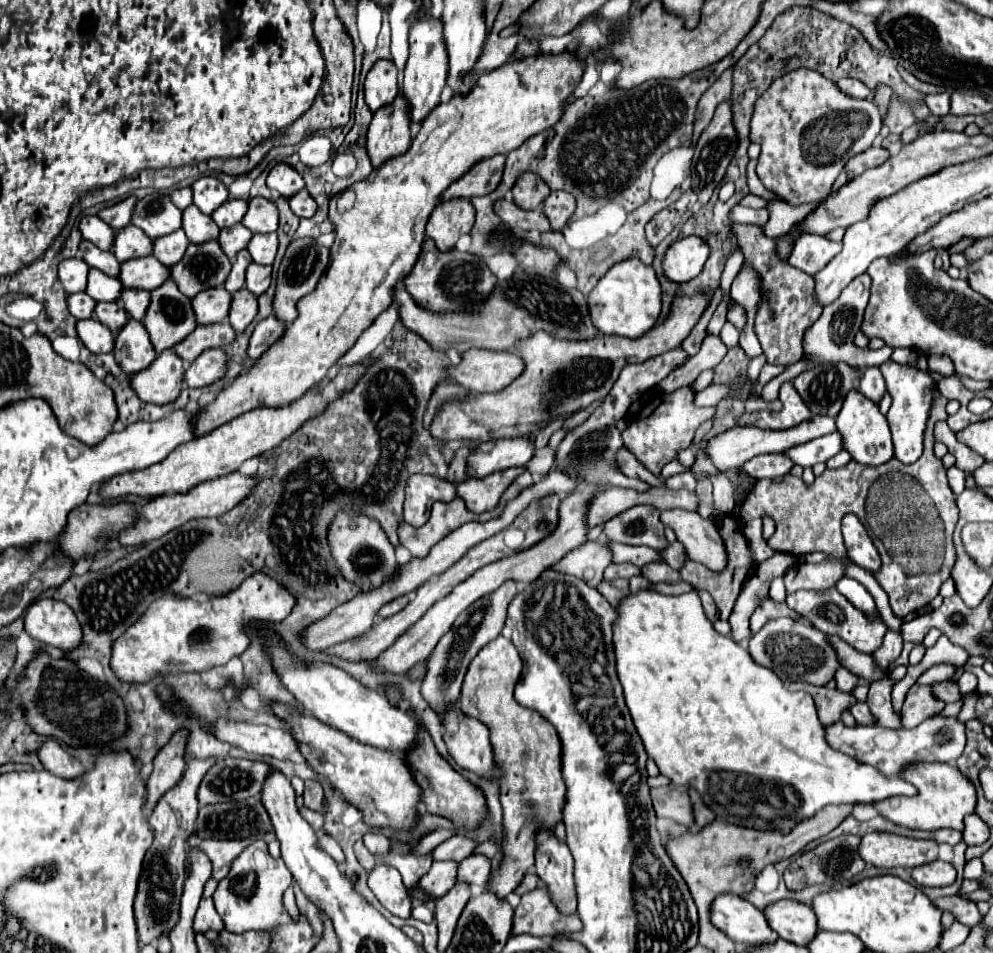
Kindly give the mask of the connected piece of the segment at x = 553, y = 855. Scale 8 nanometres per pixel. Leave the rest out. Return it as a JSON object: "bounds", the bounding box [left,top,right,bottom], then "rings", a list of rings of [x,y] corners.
{"bounds":[535,831,577,915],"rings":[[[541,831],[535,855],[535,871],[547,885],[551,899],[563,915],[577,913],[577,891],[573,881],[573,857],[567,845],[559,843],[555,835]]]}

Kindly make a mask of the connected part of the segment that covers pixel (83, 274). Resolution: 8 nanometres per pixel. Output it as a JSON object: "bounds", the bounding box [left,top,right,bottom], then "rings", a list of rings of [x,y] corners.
{"bounds":[59,257,89,295],"rings":[[[71,257],[71,259],[63,259],[59,263],[59,281],[63,283],[67,295],[85,291],[87,273],[89,273],[89,267],[83,259]]]}

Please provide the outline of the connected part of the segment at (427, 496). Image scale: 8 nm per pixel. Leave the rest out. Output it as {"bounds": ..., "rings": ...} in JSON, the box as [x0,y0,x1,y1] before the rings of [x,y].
{"bounds":[403,475,455,527],"rings":[[[411,475],[405,495],[403,519],[413,527],[421,527],[429,519],[429,513],[425,513],[429,505],[435,501],[451,501],[455,497],[455,485],[435,475]]]}

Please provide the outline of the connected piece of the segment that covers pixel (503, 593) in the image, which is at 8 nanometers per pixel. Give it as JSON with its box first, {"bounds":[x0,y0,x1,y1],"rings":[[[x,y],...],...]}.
{"bounds":[421,583,517,713],"rings":[[[503,583],[503,587],[495,589],[491,595],[485,595],[483,599],[477,599],[471,607],[467,607],[467,611],[463,611],[463,615],[459,615],[459,619],[453,623],[453,627],[449,629],[447,635],[443,635],[443,639],[437,643],[435,651],[429,657],[429,671],[423,679],[423,687],[421,693],[427,699],[427,703],[441,713],[443,707],[455,703],[459,699],[459,689],[467,671],[467,663],[471,663],[471,659],[477,655],[477,651],[489,643],[491,639],[495,639],[501,633],[501,627],[505,623],[505,615],[507,615],[507,607],[511,603],[511,599],[517,595],[517,583]]]}

